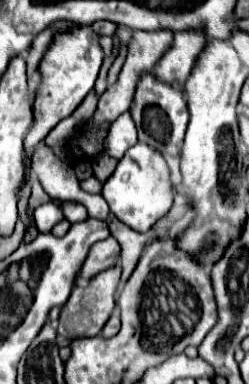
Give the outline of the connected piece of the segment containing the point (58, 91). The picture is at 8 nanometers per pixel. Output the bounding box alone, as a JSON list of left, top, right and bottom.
[24,22,118,178]

